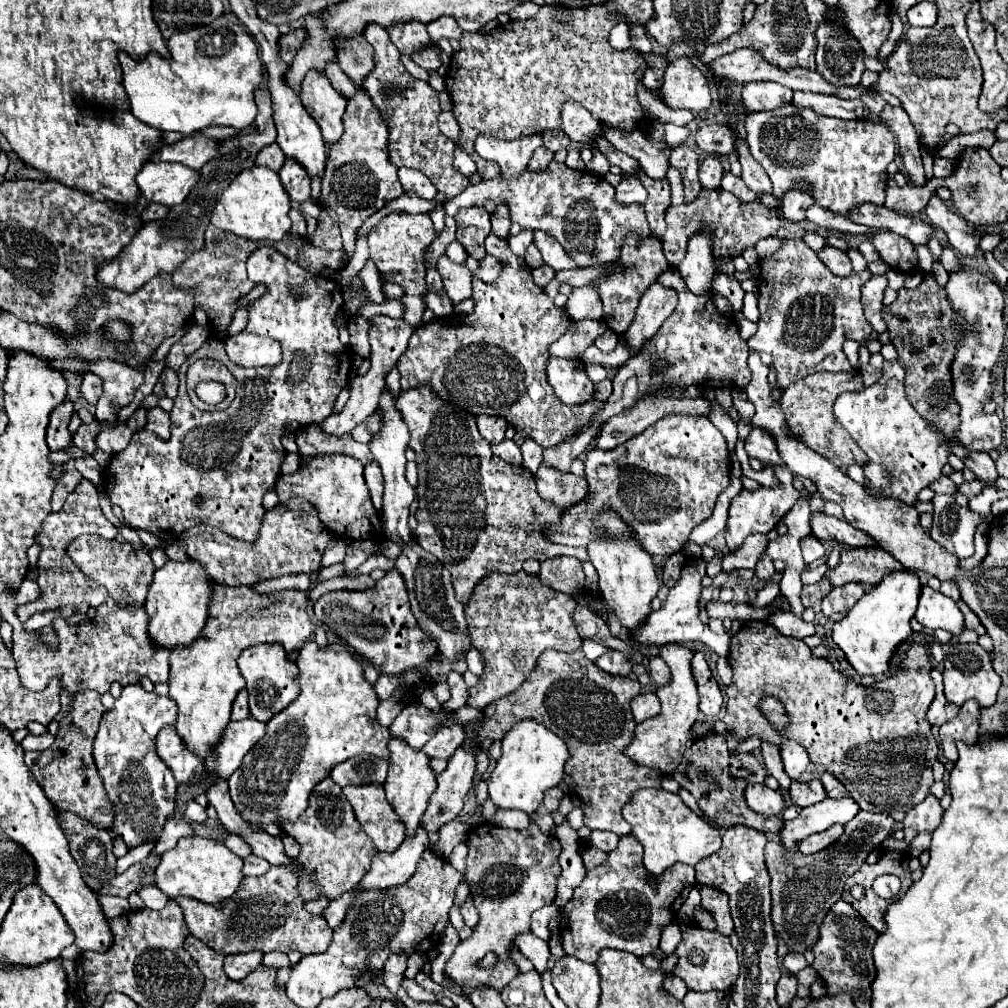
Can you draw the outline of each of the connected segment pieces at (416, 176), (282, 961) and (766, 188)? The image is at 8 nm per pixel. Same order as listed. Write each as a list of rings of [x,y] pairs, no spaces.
[[[400,168],[398,178],[400,178],[400,184],[406,192],[416,192],[418,196],[424,199],[431,200],[438,192],[432,182],[420,170]]]
[[[268,952],[268,954],[264,954],[262,966],[270,966],[270,968],[280,970],[280,968],[290,966],[290,960],[288,960],[288,956],[282,954],[282,952]]]
[[[742,140],[736,142],[736,152],[742,164],[742,180],[746,182],[746,186],[754,190],[758,196],[770,194],[770,178],[766,178],[766,172],[762,170],[762,166],[758,166],[758,162],[752,158],[748,146]]]

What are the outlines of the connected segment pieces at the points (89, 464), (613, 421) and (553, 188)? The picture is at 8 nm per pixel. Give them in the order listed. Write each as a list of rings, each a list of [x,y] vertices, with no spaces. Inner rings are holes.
[[[87,455],[81,459],[71,459],[63,465],[63,471],[71,471],[76,469],[84,478],[89,479],[93,484],[97,485],[104,480],[104,468],[101,467],[92,455]]]
[[[642,394],[642,398],[626,408],[622,414],[616,414],[602,426],[598,432],[598,448],[610,450],[616,448],[618,444],[630,440],[632,436],[644,432],[650,424],[660,420],[666,414],[700,414],[708,416],[710,406],[706,398],[696,398],[696,400],[670,400],[662,398],[658,402],[650,400],[650,394]]]
[[[550,162],[544,172],[522,172],[518,178],[494,178],[470,184],[458,198],[446,200],[444,210],[454,216],[466,206],[484,206],[486,200],[500,204],[502,200],[510,206],[512,222],[520,224],[524,230],[544,230],[554,236],[566,254],[580,266],[608,264],[620,258],[624,234],[638,230],[640,236],[650,236],[646,222],[646,212],[642,206],[618,206],[614,202],[614,188],[588,170],[574,170],[560,162]]]

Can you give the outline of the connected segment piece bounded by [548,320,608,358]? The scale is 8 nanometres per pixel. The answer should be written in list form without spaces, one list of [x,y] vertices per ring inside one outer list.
[[[604,320],[572,322],[570,330],[558,342],[554,342],[548,350],[552,356],[560,356],[560,358],[582,358],[584,350],[594,344],[594,338],[598,338],[606,330],[608,326],[604,324]]]

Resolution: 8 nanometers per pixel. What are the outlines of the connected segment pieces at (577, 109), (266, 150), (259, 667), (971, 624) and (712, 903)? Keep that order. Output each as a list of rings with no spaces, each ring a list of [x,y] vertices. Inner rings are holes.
[[[564,102],[560,118],[562,118],[562,132],[566,132],[566,136],[572,142],[590,144],[594,138],[602,136],[596,118],[584,106],[578,106],[578,102]]]
[[[274,142],[274,144],[270,144],[270,146],[264,146],[264,148],[262,148],[262,152],[258,152],[256,166],[266,166],[266,168],[276,170],[276,172],[278,172],[278,170],[282,168],[284,160],[286,160],[286,156],[282,154],[280,146]]]
[[[258,644],[246,648],[238,658],[238,668],[246,680],[246,690],[250,694],[250,714],[256,720],[268,722],[274,714],[278,714],[300,694],[300,685],[296,679],[298,666],[292,660],[288,660],[286,650],[282,650],[282,646],[278,644]]]
[[[958,600],[958,606],[960,606],[960,610],[964,612],[964,618],[966,618],[966,628],[970,628],[970,630],[976,630],[978,634],[984,634],[986,632],[986,628],[982,626],[982,622],[980,622],[980,618],[962,602],[962,600]]]
[[[698,884],[698,888],[700,888],[700,896],[702,896],[702,908],[712,914],[712,918],[716,922],[716,930],[720,934],[730,936],[734,932],[734,922],[732,922],[726,892],[722,892],[714,886],[700,886]]]

